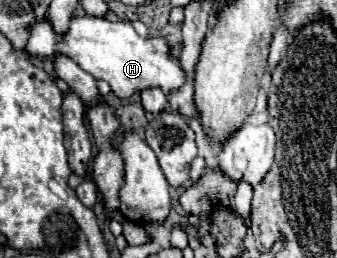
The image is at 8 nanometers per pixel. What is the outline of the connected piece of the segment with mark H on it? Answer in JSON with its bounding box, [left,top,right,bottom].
[24,16,186,98]

